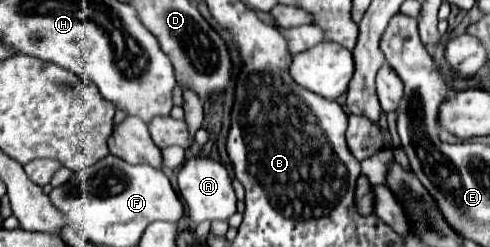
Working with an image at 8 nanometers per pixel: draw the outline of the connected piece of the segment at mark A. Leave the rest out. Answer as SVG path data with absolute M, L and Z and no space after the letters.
M189 158L183 168L179 170L179 192L183 192L183 200L187 204L189 210L189 218L193 224L201 224L205 220L215 222L215 220L223 220L227 222L235 212L235 190L231 186L231 178L229 172L225 170L223 164L211 160L211 158Z

